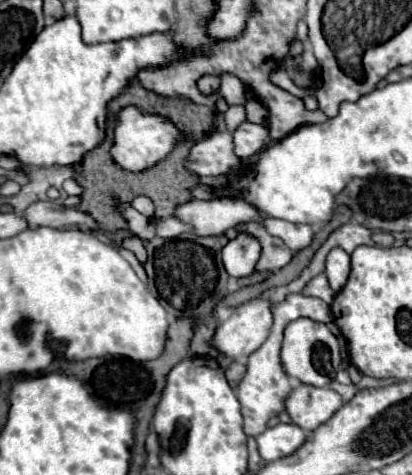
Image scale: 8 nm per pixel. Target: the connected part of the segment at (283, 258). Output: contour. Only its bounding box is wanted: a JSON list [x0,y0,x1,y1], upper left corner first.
[242,222,292,272]

